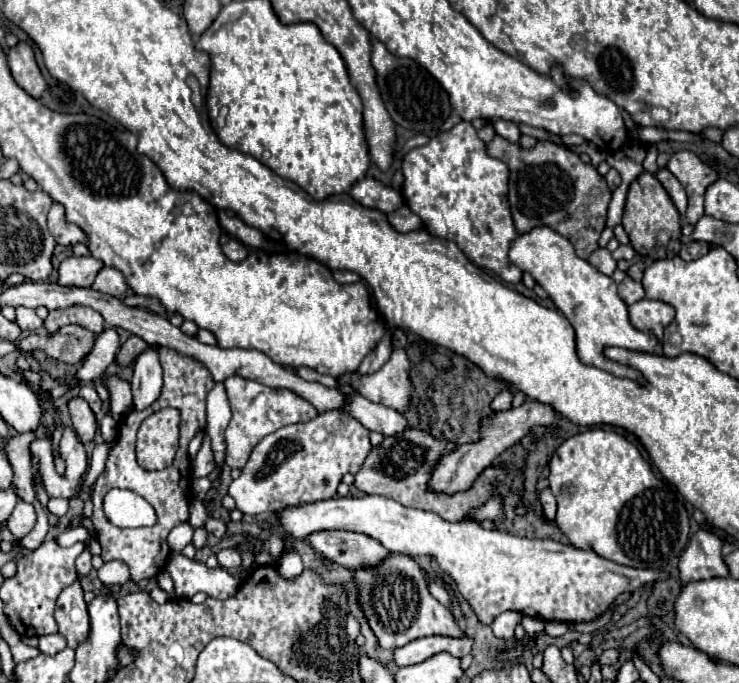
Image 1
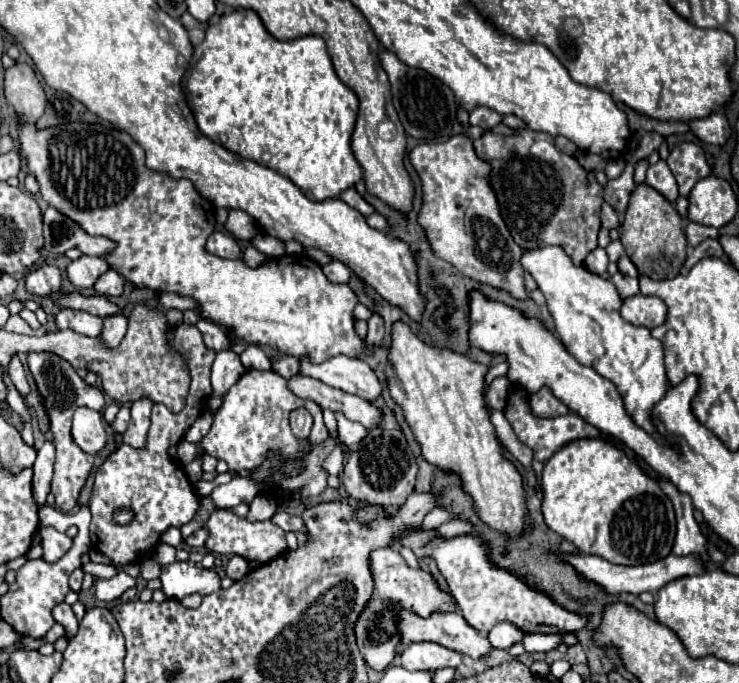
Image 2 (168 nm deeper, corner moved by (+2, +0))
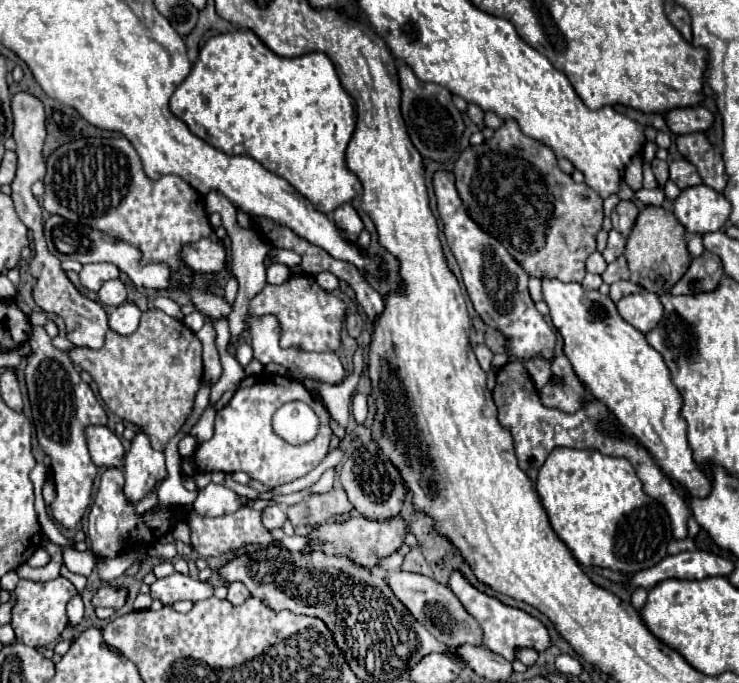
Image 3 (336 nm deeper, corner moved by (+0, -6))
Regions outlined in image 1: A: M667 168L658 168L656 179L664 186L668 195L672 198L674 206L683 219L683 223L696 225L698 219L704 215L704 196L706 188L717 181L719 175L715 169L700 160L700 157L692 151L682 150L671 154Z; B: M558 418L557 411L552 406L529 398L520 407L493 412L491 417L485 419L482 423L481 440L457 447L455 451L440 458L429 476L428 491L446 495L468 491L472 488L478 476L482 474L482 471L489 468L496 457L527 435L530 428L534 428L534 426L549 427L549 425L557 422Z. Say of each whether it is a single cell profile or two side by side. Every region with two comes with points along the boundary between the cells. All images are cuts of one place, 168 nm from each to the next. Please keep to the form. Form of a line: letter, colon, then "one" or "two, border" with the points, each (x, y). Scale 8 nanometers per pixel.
A: two, border (667, 167), (684, 189), (686, 211), (683, 219)
B: one

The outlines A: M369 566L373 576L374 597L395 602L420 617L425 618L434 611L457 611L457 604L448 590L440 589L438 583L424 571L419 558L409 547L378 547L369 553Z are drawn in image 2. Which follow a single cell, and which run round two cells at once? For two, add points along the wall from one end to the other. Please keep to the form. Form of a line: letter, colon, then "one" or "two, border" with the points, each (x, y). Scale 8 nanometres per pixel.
A: two, border (397, 547), (399, 555), (410, 567), (421, 567)

